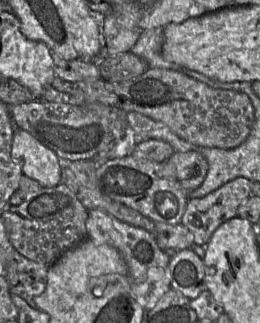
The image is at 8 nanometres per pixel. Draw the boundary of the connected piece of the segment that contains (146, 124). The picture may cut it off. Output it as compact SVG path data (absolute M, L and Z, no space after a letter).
M127 112L129 126L136 135L136 144L142 141L157 139L170 144L174 152L187 152L198 150L196 145L182 140L173 133L165 124L150 119L140 113Z

